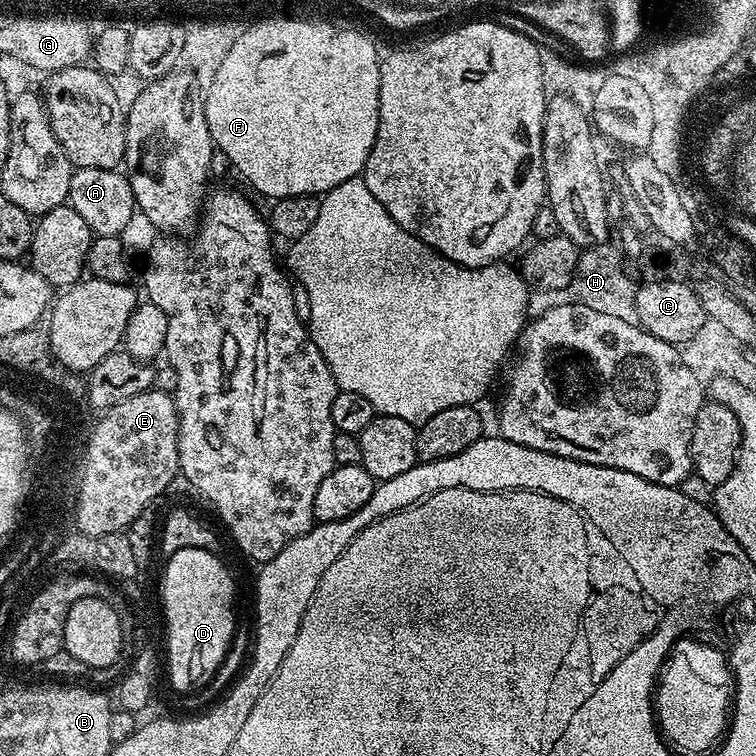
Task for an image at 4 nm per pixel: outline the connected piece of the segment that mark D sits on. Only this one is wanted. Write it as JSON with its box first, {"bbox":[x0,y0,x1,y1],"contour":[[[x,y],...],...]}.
{"bbox":[158,549,238,691],"contour":[[[202,549],[178,550],[167,557],[164,563],[164,577],[158,581],[158,588],[164,591],[164,600],[168,600],[168,621],[170,621],[170,670],[176,688],[190,688],[196,691],[210,682],[218,666],[228,653],[232,637],[238,631],[236,625],[236,588],[232,585],[232,576],[223,564],[221,557]]]}

